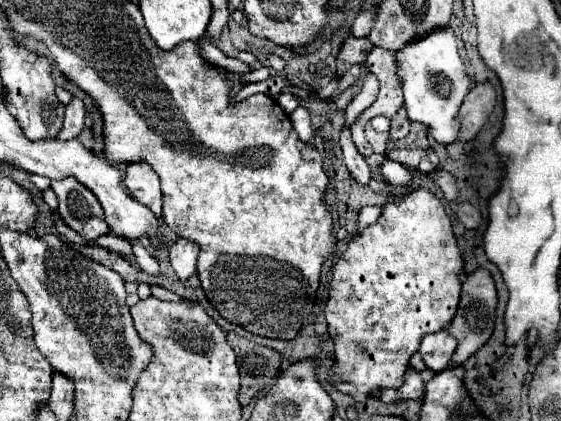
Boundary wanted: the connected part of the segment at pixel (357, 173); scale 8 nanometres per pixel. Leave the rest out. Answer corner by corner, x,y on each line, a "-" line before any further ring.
342,128
342,138
340,138
340,146
342,146
342,152
344,152
344,162
350,170
350,176
366,186
370,182
370,168
366,164
366,160
358,154
354,142
352,142
352,136
350,136
350,130
348,128

